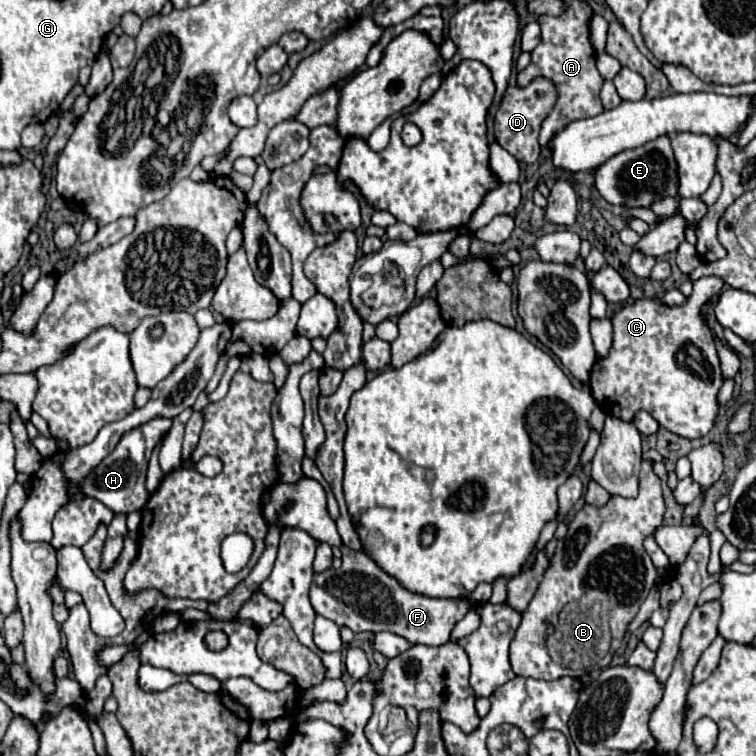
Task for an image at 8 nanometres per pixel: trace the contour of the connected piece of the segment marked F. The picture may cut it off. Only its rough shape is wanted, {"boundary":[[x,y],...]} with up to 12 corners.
{"boundary":[[376,562],[314,574],[316,614],[442,646],[466,600],[408,592]]}

